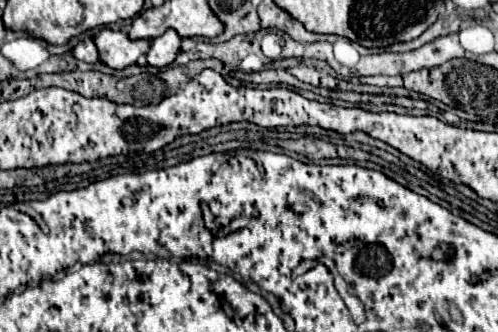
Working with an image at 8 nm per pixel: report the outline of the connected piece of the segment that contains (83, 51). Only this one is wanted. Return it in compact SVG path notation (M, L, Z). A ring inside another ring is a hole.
M85 36L83 40L79 40L79 44L71 50L71 54L77 58L77 60L83 60L83 62L91 62L95 64L99 60L97 56L97 48L93 44L93 40L89 36Z

